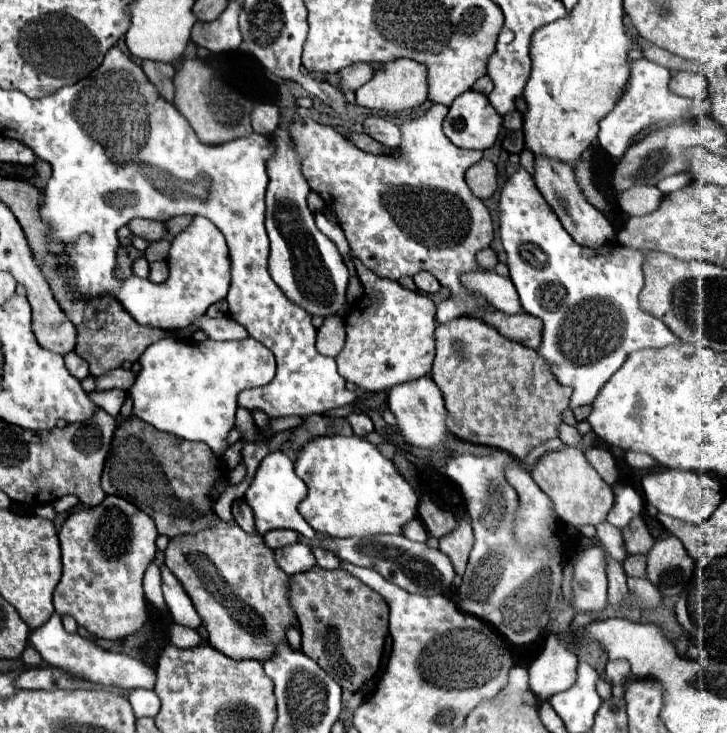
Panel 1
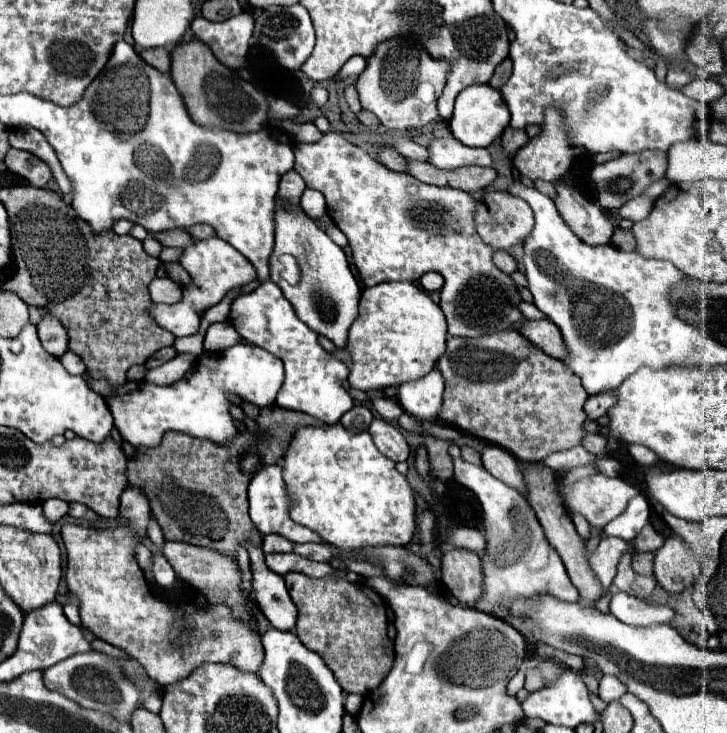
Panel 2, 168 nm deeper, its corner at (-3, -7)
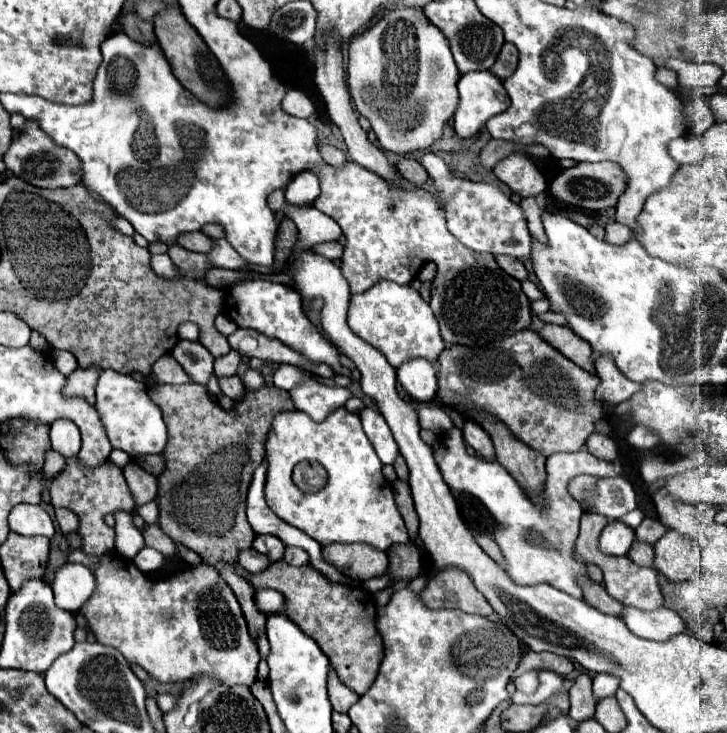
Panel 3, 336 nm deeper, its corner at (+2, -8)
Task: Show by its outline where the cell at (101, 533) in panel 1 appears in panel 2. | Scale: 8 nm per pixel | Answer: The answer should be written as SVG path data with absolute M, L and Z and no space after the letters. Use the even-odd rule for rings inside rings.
M125 489L119 517L125 525L111 529L91 529L73 523L63 525L61 537L67 552L67 593L57 595L57 601L63 605L69 603L69 597L77 597L81 627L89 629L97 639L127 651L159 685L171 685L185 679L205 661L231 663L241 671L255 673L263 663L261 637L249 629L249 625L235 621L229 607L215 605L205 611L193 604L165 603L151 595L135 559L141 535L147 535L151 521L149 503L139 489Z

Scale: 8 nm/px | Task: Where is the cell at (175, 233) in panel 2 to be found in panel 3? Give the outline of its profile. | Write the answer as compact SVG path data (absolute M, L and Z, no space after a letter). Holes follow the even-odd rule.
M188 232L188 234L178 236L178 244L192 252L210 252L214 240L210 236L206 236L204 232Z

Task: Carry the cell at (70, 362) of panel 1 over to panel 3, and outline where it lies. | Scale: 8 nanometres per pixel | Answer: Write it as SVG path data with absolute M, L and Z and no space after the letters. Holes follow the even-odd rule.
M54 350L54 352L52 352L52 362L54 362L54 366L56 366L64 376L72 374L72 372L78 368L76 358L74 358L70 352L62 352L62 350Z

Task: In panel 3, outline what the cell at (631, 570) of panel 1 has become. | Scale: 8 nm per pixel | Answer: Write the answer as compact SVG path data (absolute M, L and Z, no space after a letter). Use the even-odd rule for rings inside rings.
M634 540L632 548L628 550L628 558L638 566L652 566L654 564L654 546Z

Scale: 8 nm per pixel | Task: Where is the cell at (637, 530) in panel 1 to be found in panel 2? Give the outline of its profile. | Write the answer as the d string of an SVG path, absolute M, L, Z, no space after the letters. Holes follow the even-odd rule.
M645 525L641 529L641 533L633 539L633 547L635 551L649 551L653 553L655 549L659 549L663 545L663 537L651 527L651 525Z

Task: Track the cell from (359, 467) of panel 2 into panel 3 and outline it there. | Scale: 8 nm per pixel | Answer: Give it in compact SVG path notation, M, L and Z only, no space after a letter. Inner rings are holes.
M336 408L336 412L332 412L332 416L322 422L314 422L306 412L300 410L284 410L276 414L266 436L266 464L266 502L272 512L288 524L304 530L322 546L328 546L332 542L364 542L374 548L388 550L392 544L410 542L404 520L394 502L392 486L382 476L382 462L378 460L370 440L366 438L358 414L348 412L346 408ZM302 460L316 460L328 470L328 484L320 492L302 492L292 482L292 468Z

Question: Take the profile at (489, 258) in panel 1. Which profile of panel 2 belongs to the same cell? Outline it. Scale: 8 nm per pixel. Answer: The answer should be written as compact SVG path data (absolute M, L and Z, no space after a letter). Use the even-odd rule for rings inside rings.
M495 251L495 253L493 253L493 263L495 263L505 275L511 275L511 273L517 269L515 259L513 259L507 251Z

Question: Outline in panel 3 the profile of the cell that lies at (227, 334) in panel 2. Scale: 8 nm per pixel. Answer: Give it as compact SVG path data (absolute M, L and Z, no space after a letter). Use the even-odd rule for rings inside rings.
M238 328L234 334L228 336L228 342L234 350L250 359L259 358L276 364L284 362L300 366L302 370L310 370L328 382L334 378L334 372L332 368L328 368L328 364L308 364L308 360L304 360L300 352L286 348L286 344L280 344L280 340L268 340L266 336L260 336L260 332L252 332L250 328Z

